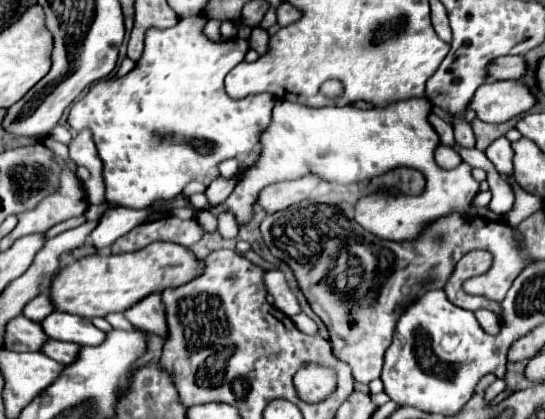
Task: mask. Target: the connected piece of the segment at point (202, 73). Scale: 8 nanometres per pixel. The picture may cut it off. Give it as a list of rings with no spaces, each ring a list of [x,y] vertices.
[[[188,16],[188,18],[180,18],[178,24],[174,28],[166,28],[166,30],[156,30],[152,28],[148,34],[146,34],[146,48],[144,48],[144,56],[136,62],[136,66],[122,78],[116,78],[116,76],[110,76],[106,80],[100,80],[98,84],[94,84],[84,98],[80,98],[78,102],[72,104],[72,110],[70,110],[70,116],[68,116],[68,124],[74,128],[74,130],[82,130],[82,128],[90,128],[92,130],[92,136],[94,136],[94,142],[96,142],[96,148],[98,148],[98,156],[100,160],[104,162],[104,182],[106,182],[106,192],[108,192],[108,202],[114,202],[114,204],[122,204],[122,206],[128,206],[128,208],[148,208],[152,206],[154,202],[158,200],[172,200],[176,198],[184,186],[190,182],[190,180],[196,180],[196,178],[204,178],[210,168],[218,166],[222,160],[228,160],[228,158],[236,158],[236,156],[244,156],[248,152],[252,152],[256,146],[258,146],[258,140],[260,140],[260,134],[270,126],[270,120],[272,120],[272,106],[274,106],[274,96],[270,94],[254,94],[254,96],[246,96],[246,98],[240,98],[240,100],[234,100],[226,94],[224,90],[224,76],[234,68],[238,66],[238,62],[244,60],[246,52],[248,52],[248,42],[242,40],[242,38],[232,38],[228,42],[222,42],[222,44],[216,44],[216,42],[210,42],[204,34],[202,34],[202,28],[204,28],[206,20],[202,20],[202,16]]]

